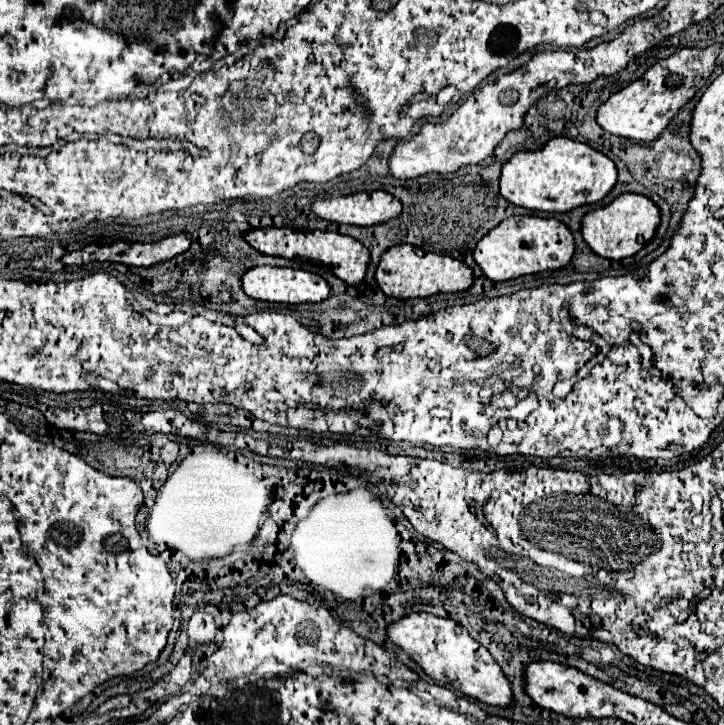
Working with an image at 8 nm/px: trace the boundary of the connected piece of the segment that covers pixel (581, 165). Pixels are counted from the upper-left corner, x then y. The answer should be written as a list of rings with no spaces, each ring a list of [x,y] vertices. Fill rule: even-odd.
[[[554,137],[538,151],[514,153],[502,167],[500,193],[512,205],[532,211],[564,213],[582,205],[602,201],[616,185],[618,169],[610,157],[586,143],[568,137]]]

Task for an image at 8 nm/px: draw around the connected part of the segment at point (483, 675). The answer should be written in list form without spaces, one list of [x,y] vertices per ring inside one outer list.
[[[410,613],[388,627],[388,637],[400,649],[404,649],[430,679],[438,683],[448,683],[456,691],[474,697],[486,705],[512,707],[514,695],[500,665],[492,659],[488,649],[484,649],[478,641],[470,637],[470,633],[460,623],[436,617],[432,613]]]

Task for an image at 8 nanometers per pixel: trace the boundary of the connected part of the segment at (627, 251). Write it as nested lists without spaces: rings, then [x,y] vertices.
[[[624,193],[610,205],[586,213],[582,221],[582,237],[596,255],[606,259],[624,259],[636,255],[654,237],[658,225],[660,209],[650,197],[638,193]]]

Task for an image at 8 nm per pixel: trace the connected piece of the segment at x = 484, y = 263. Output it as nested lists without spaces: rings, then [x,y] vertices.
[[[512,215],[492,229],[474,251],[474,259],[492,281],[508,281],[522,275],[556,271],[570,265],[574,255],[574,237],[572,231],[554,217],[530,217],[530,215]]]

